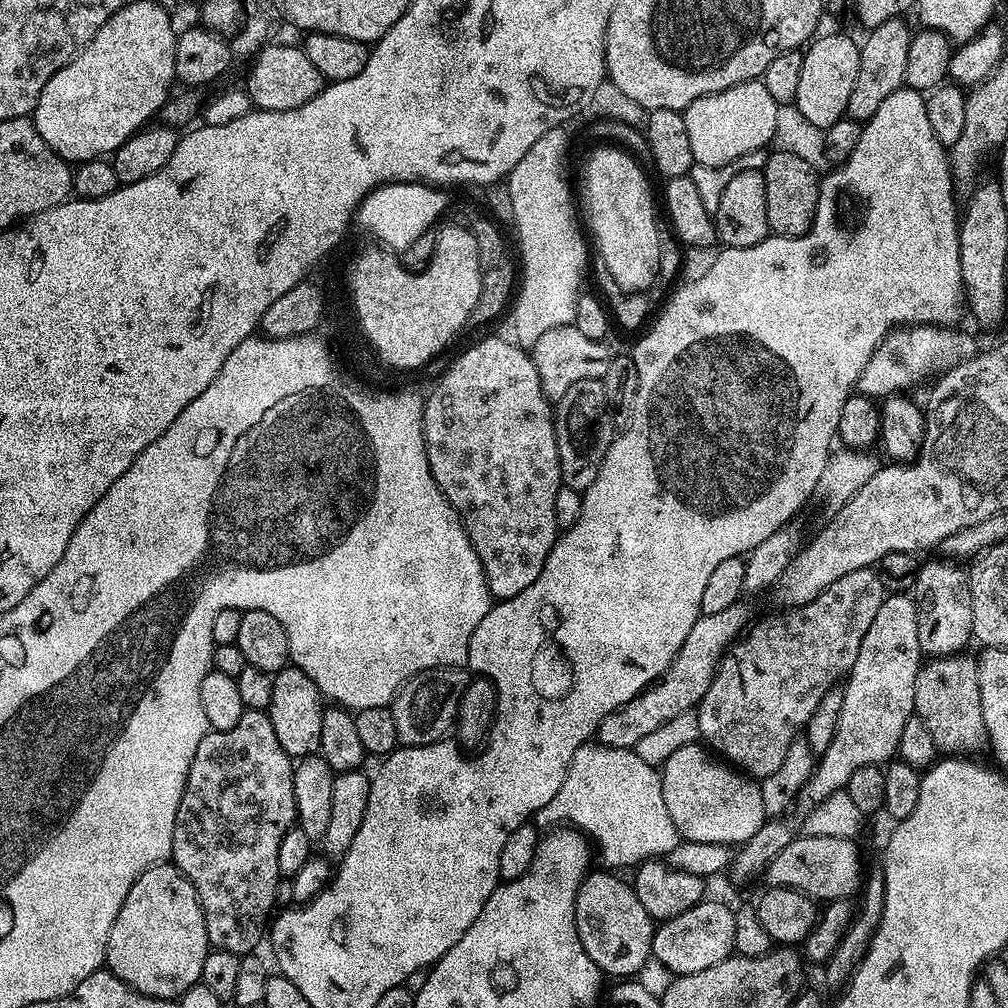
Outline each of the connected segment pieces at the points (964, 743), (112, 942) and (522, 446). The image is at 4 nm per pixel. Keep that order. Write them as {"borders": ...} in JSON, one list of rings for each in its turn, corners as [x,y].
{"borders":[[[[957,654],[921,663],[914,682],[914,712],[930,730],[940,754],[970,754],[984,744],[984,715],[980,697],[980,666],[968,654]]],[[[171,862],[152,865],[137,878],[114,918],[106,949],[107,971],[144,996],[178,998],[199,981],[210,945],[194,886]]],[[[480,340],[473,348],[468,348],[452,365],[448,368],[448,373],[436,384],[436,389],[424,400],[424,448],[428,452],[428,465],[432,471],[434,482],[440,488],[440,493],[445,496],[449,504],[468,531],[470,542],[482,562],[484,577],[488,583],[488,591],[493,597],[500,600],[509,600],[511,596],[516,596],[526,586],[530,586],[542,574],[546,558],[550,554],[553,544],[558,539],[558,527],[556,528],[556,494],[561,489],[560,479],[560,459],[556,450],[556,435],[552,430],[554,419],[554,408],[549,397],[540,391],[540,386],[536,378],[536,367],[531,355],[523,347],[515,343],[507,344],[504,340]]]]}

